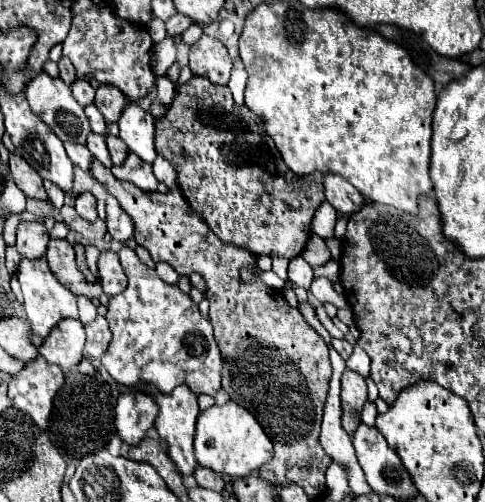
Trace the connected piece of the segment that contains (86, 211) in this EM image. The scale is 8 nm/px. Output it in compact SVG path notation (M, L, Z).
M83 192L75 198L75 210L81 218L95 222L97 220L97 204L95 204L95 196L91 192Z

